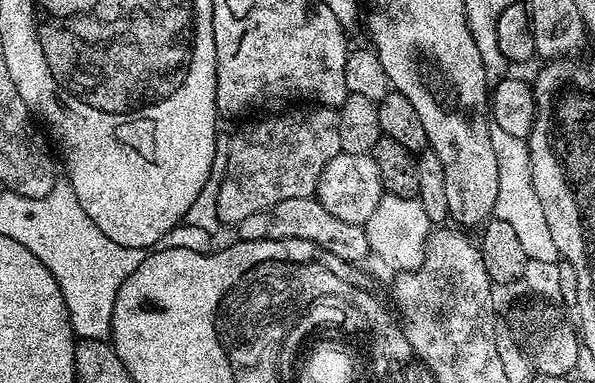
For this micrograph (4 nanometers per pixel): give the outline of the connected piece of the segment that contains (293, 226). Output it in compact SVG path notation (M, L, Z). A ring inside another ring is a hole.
M315 196L302 199L282 199L266 211L254 211L247 219L242 219L238 226L238 237L242 241L261 241L262 239L310 239L317 250L336 257L337 262L369 260L372 248L370 239L366 239L364 226L354 223L342 223L342 219L330 215L326 207Z

